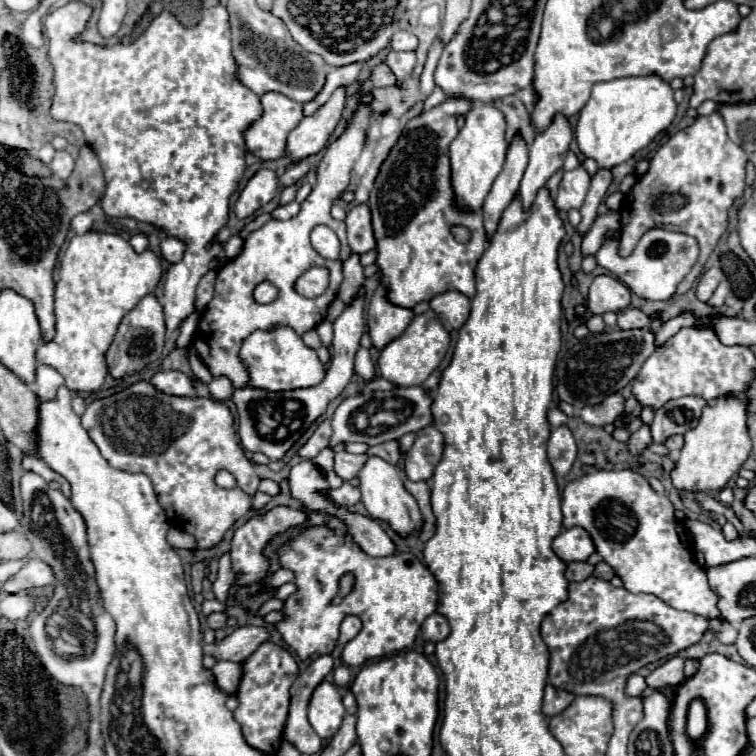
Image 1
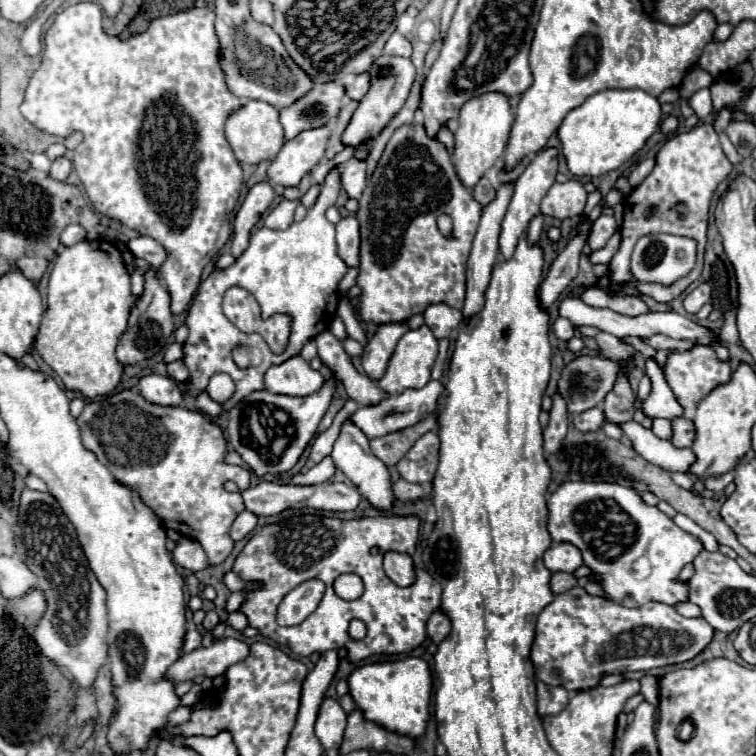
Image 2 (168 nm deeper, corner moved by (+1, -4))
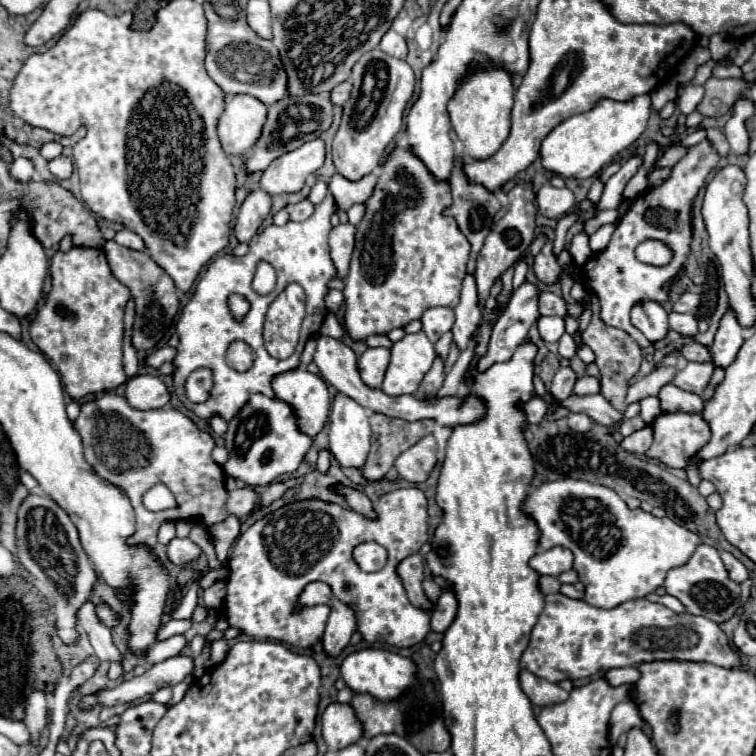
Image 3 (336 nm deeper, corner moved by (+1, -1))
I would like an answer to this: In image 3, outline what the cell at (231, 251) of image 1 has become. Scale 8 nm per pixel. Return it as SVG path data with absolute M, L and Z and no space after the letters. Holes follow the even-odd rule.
M257 189L247 195L247 199L243 201L243 205L239 209L237 223L235 223L235 235L237 235L239 243L251 241L251 237L259 231L261 223L267 219L269 211L271 211L269 193L265 193L263 189Z

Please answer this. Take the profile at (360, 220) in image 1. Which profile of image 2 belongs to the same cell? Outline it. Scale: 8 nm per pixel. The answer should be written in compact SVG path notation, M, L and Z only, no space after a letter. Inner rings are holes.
M355 214L341 218L337 224L337 246L339 246L339 256L345 260L347 266L359 266L359 248L361 248L361 238L359 238L359 220Z

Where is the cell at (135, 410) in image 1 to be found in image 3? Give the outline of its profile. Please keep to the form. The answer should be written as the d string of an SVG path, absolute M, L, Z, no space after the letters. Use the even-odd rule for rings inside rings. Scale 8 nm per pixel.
M105 393L95 401L83 403L75 429L83 439L85 461L101 479L123 489L135 509L137 529L127 539L129 545L153 549L157 543L157 529L165 521L197 519L213 525L227 519L225 473L211 457L215 441L209 433L199 431L197 425L177 409L163 407L149 413L137 413L135 409L129 409L125 397ZM157 483L163 483L173 491L177 499L173 509L153 513L143 507L141 499L145 491Z

